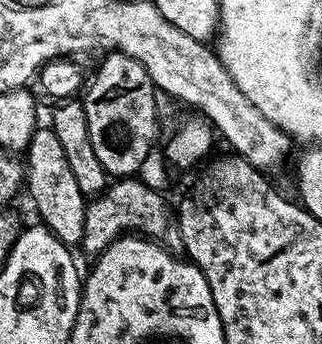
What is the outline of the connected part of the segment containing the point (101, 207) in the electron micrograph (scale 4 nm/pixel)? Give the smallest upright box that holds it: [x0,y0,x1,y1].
[81,177,180,257]

